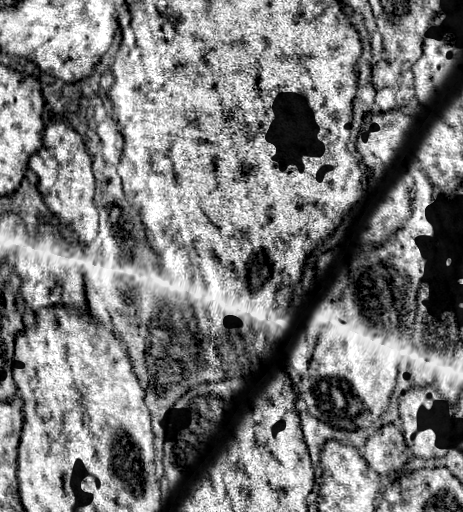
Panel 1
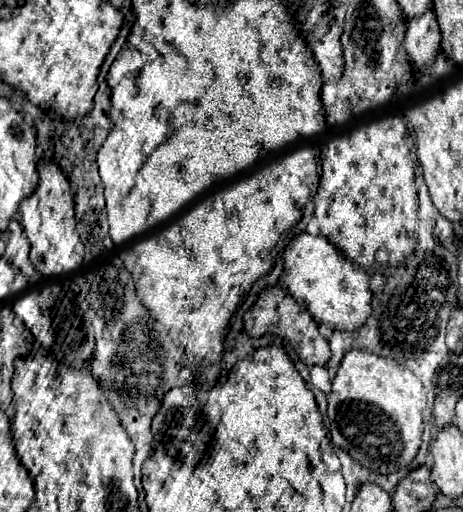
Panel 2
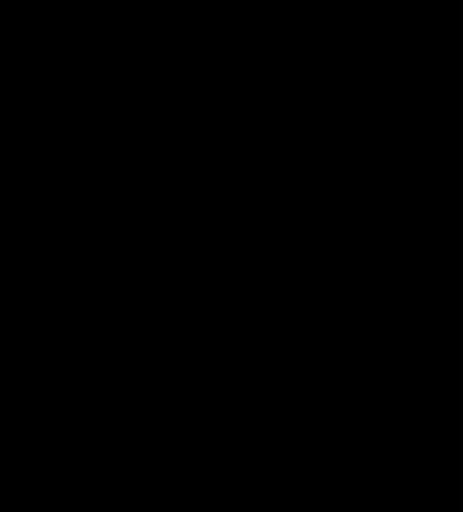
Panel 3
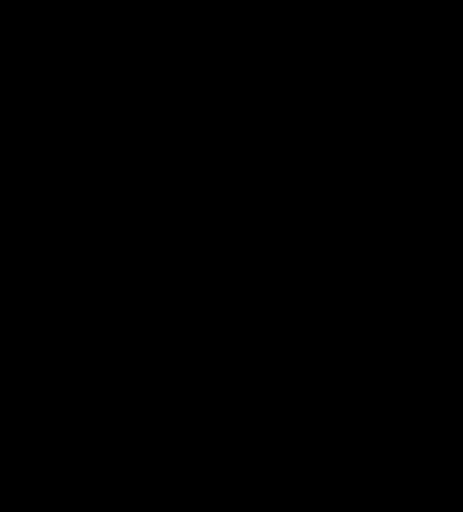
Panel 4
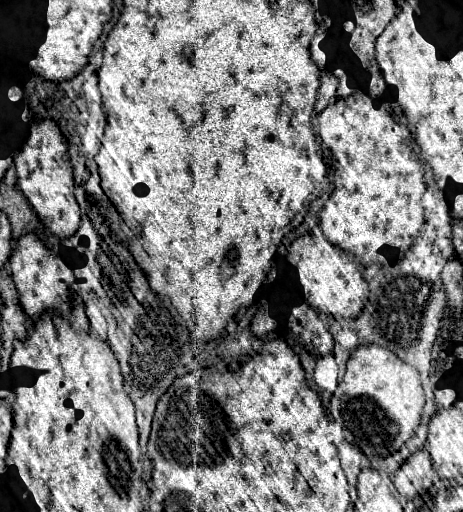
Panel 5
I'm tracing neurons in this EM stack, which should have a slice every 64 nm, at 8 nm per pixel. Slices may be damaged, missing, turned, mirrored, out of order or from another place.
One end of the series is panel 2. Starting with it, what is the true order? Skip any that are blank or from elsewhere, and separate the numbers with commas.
2, 5, 1

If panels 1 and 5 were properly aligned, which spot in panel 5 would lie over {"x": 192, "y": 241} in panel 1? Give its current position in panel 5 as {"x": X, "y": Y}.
{"x": 169, "y": 227}

